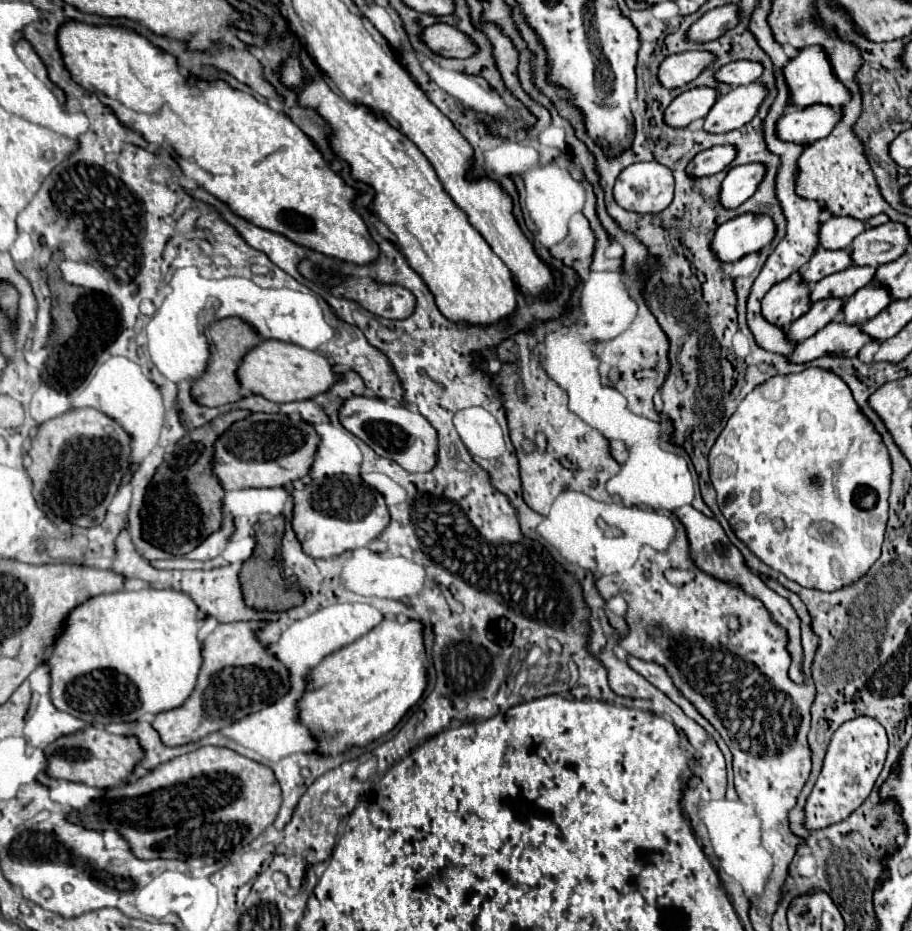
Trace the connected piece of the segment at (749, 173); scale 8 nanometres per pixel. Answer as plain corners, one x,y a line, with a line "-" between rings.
749,163
729,169
719,189
721,207
737,209
741,203
745,203
755,193
763,175
765,167
761,163

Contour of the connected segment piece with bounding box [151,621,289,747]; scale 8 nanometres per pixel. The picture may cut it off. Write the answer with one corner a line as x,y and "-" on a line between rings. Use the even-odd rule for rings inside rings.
259,621
223,623
217,625
215,631
207,635
207,639
203,639
203,665
193,693
181,707
157,713
151,721
153,729
157,729
165,745
177,747
199,741
201,737
219,731
233,721
239,721
245,715
275,703
279,697
285,695
289,687
287,669
275,657
271,657
267,653
267,647
263,647
255,637
255,631
263,625
265,623

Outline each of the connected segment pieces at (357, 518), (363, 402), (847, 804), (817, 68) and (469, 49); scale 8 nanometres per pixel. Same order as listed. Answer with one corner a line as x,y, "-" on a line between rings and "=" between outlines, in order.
359,475
325,477
311,481
303,489
293,489
293,531
309,557
337,557
345,551
367,547
389,525
389,511
383,495
367,485
=
349,397
339,409
341,425
367,443
377,455
397,461
411,473
423,473
437,463
437,431
417,411
375,397
=
857,717
843,723
831,737
821,775
805,803
805,829
823,829
849,817
873,791
887,755
887,733
871,717
=
807,47
801,49
797,57
793,57
785,67
783,67
783,77
785,83
789,87
789,105
795,107
809,107
809,105
829,105
833,109
841,109
841,105
845,105
851,97
849,91
837,81
837,77
833,75
833,67
825,55
825,51
821,47
=
435,23
429,29
423,29
421,41
435,55
441,55
441,57
469,57
477,51
473,41
467,35
463,35
461,31
445,23

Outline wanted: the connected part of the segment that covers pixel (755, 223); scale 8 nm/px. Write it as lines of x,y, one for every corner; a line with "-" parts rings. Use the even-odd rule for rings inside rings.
745,213
723,225
713,235
711,251
723,263
733,263
743,255
761,251
775,237
775,225
767,215

